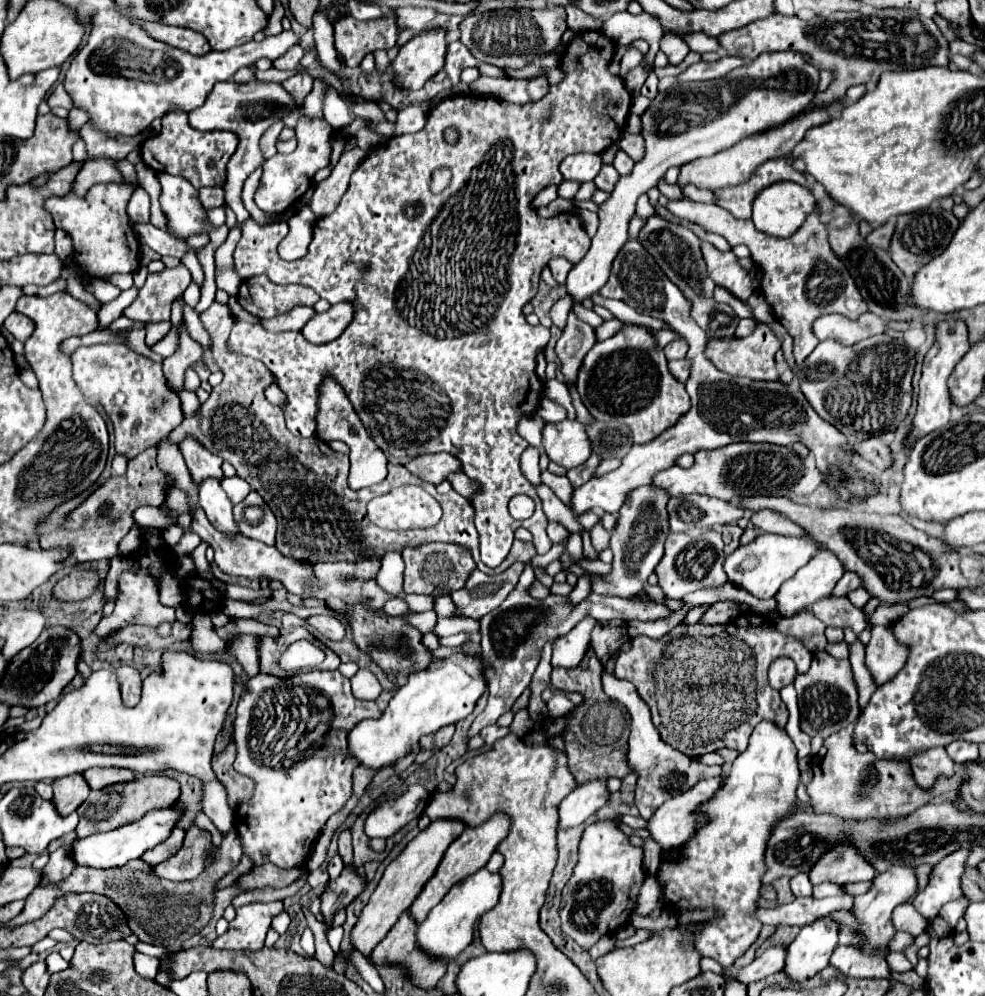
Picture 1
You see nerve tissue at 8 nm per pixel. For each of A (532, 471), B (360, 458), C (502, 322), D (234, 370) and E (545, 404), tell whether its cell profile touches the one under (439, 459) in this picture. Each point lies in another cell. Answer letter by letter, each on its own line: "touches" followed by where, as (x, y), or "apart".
A: apart
B: apart
C: touches (437, 452)
D: touches (418, 477)
E: apart

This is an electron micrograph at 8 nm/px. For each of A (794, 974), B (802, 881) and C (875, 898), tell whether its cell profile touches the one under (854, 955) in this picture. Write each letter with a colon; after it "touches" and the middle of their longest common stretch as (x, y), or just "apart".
A: touches (831, 954)
B: apart
C: touches (865, 953)

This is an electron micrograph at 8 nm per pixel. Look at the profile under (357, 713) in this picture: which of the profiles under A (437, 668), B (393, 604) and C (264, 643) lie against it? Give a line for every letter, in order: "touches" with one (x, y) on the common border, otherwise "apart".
A: touches (350, 731)
B: apart
C: touches (268, 674)

